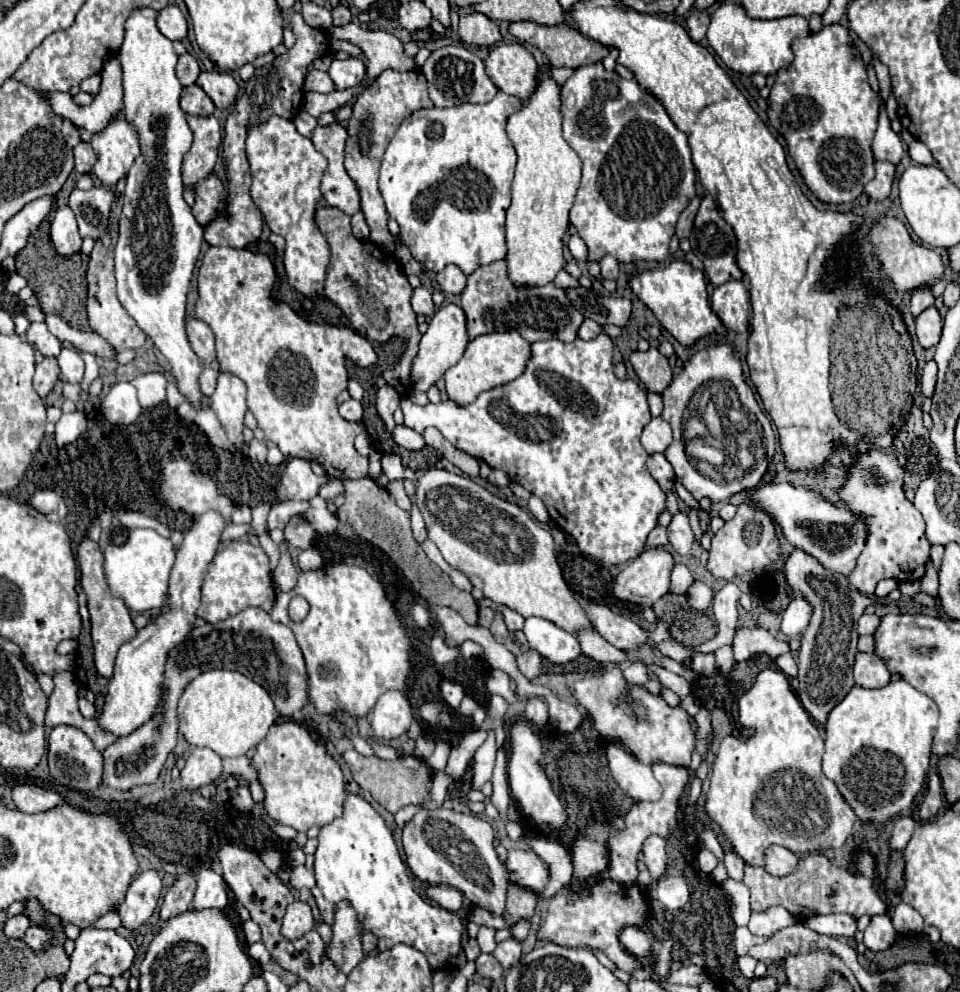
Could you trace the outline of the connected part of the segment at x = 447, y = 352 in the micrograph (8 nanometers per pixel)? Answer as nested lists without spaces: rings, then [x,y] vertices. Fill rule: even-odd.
[[[445,302],[433,314],[433,320],[429,322],[429,328],[427,328],[427,332],[423,334],[423,338],[419,342],[419,354],[417,354],[417,358],[413,360],[413,366],[411,366],[413,388],[427,392],[429,386],[433,386],[437,380],[443,378],[447,368],[451,368],[453,364],[459,362],[459,358],[465,352],[467,342],[469,342],[469,338],[467,338],[467,318],[465,318],[465,312],[461,310],[459,304]]]

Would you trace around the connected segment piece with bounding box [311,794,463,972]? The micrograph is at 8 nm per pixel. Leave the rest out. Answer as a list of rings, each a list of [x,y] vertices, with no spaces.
[[[349,794],[343,806],[343,816],[333,820],[329,826],[323,826],[319,832],[319,846],[315,850],[315,878],[317,886],[311,890],[323,922],[333,924],[333,914],[337,912],[337,904],[349,902],[353,910],[357,910],[357,918],[361,918],[361,928],[377,936],[377,950],[385,952],[395,944],[407,944],[415,950],[423,952],[433,968],[433,972],[441,970],[449,958],[449,950],[461,948],[463,924],[451,912],[441,912],[439,908],[423,902],[423,898],[413,890],[413,882],[409,878],[407,866],[399,856],[397,844],[393,840],[391,830],[385,826],[383,818],[365,802],[361,796]]]

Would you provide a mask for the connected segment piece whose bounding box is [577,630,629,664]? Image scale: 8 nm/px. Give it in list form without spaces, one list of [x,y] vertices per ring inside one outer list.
[[[581,630],[577,636],[583,654],[591,656],[593,660],[601,662],[601,664],[621,664],[625,660],[629,660],[627,652],[617,650],[615,646],[611,646],[605,638],[601,638],[597,632],[587,632]]]

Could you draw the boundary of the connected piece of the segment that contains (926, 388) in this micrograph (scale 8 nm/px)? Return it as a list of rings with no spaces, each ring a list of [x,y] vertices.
[[[929,360],[923,368],[923,378],[921,378],[921,392],[923,396],[931,398],[933,390],[935,390],[935,382],[937,382],[937,364],[933,360]]]

